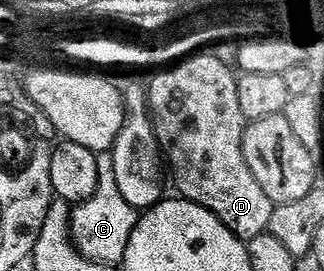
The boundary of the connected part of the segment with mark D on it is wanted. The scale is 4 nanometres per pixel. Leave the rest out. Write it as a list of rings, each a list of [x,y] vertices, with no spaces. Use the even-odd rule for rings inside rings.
[[[195,52],[190,56],[184,57],[182,60],[176,61],[174,64],[168,65],[160,74],[155,74],[151,78],[151,83],[145,89],[145,97],[147,99],[147,108],[151,115],[151,127],[155,130],[155,139],[159,141],[159,149],[162,157],[165,159],[165,166],[171,169],[171,178],[175,181],[178,197],[187,198],[190,202],[201,204],[201,208],[209,208],[209,212],[213,212],[213,216],[217,216],[217,220],[221,220],[221,224],[225,224],[225,228],[229,228],[229,232],[233,232],[241,239],[249,239],[258,234],[264,233],[269,224],[269,212],[272,208],[272,202],[269,196],[265,196],[261,184],[257,184],[257,180],[253,177],[253,172],[249,172],[249,164],[245,164],[245,156],[243,155],[243,128],[245,119],[241,112],[241,103],[237,100],[237,84],[235,83],[237,74],[234,69],[230,70],[221,59],[215,54],[203,54],[207,52]]]

